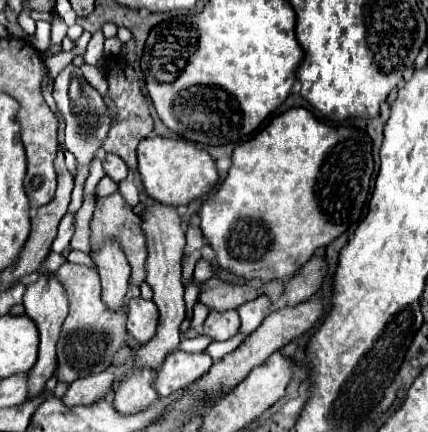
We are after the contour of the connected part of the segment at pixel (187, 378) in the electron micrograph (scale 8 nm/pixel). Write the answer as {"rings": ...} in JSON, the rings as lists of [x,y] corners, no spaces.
{"rings":[[[173,351],[161,371],[157,373],[155,387],[161,397],[171,395],[177,389],[185,389],[193,385],[197,379],[201,379],[209,367],[213,365],[213,359],[207,351],[201,353],[187,353],[187,351]]]}

